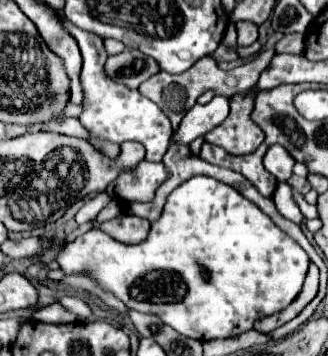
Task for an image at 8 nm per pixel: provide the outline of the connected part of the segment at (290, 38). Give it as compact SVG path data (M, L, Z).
M286 34L276 46L276 52L286 52L286 54L302 54L304 52L304 34Z

